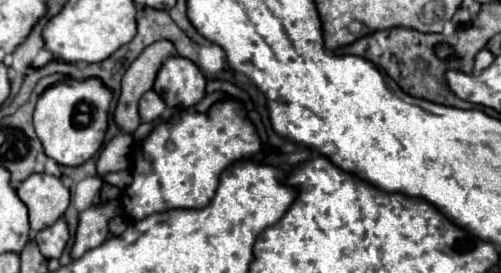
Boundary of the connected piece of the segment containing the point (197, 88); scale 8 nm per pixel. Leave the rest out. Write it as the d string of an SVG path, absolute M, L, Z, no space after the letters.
M170 56L164 60L156 74L154 90L162 96L164 104L172 110L188 110L204 98L206 78L198 66L180 56Z

